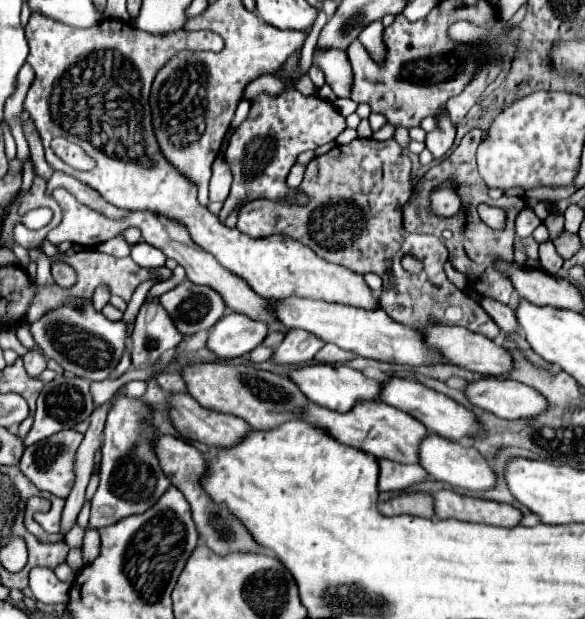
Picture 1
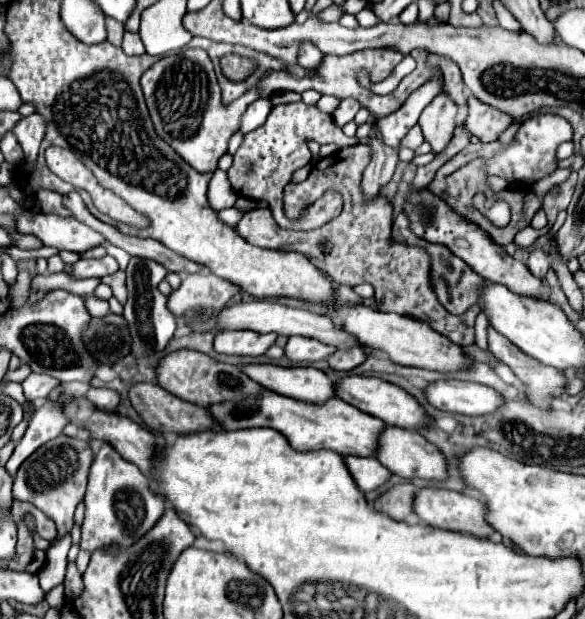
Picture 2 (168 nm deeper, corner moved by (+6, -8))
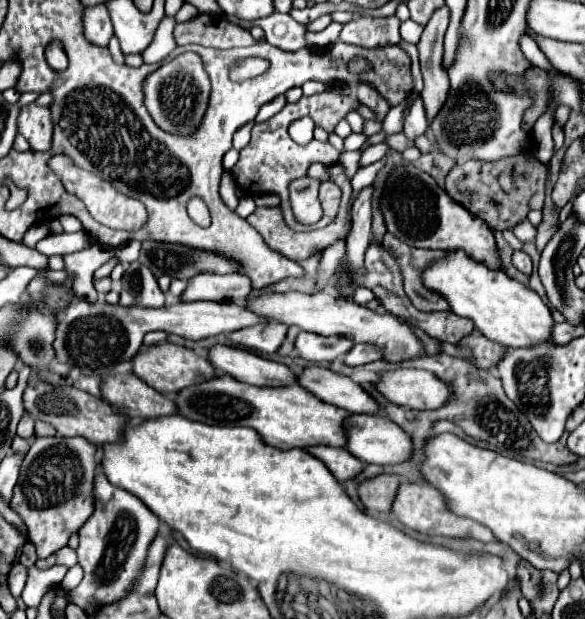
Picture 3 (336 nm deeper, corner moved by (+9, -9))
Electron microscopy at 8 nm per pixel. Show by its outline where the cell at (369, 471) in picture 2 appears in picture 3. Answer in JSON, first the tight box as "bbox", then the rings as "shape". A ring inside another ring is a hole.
{"bbox":[306,445,364,483],"shape":[[[314,445],[314,447],[308,447],[306,451],[312,453],[316,459],[320,459],[340,483],[356,477],[364,467],[362,461],[358,461],[354,455],[350,455],[344,447]]]}

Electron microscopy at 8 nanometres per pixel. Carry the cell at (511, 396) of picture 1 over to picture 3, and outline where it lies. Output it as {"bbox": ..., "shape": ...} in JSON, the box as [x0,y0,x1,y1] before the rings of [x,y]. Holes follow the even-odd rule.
{"bbox":[374,369,450,409],"shape":[[[420,369],[382,371],[374,385],[388,401],[408,409],[438,409],[450,397],[438,377]]]}

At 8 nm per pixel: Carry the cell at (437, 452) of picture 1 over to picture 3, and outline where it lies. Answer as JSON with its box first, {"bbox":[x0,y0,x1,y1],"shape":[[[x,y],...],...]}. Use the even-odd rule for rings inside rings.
{"bbox":[344,415,412,465],"shape":[[[348,415],[344,419],[344,431],[346,431],[346,449],[358,457],[364,463],[376,463],[376,465],[394,465],[402,463],[412,453],[412,441],[394,425],[390,419],[382,415]]]}

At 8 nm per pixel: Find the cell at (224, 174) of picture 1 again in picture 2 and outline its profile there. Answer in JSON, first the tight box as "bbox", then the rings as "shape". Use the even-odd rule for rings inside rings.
{"bbox":[209,170,237,210],"shape":[[[215,170],[213,178],[209,182],[209,206],[213,210],[223,210],[223,208],[231,208],[235,204],[237,194],[233,192],[227,174],[223,170]]]}

